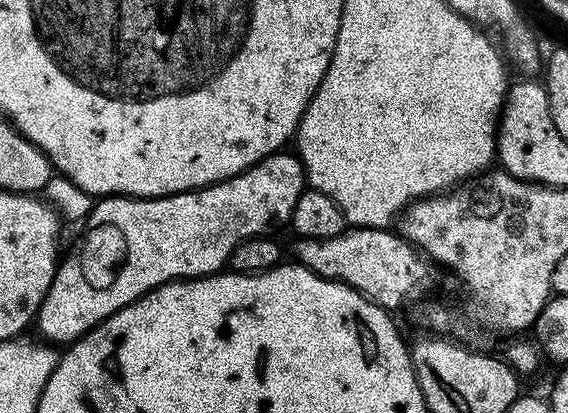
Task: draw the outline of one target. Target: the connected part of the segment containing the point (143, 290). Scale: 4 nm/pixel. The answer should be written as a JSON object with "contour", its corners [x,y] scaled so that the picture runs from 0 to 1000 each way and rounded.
{"contour":[[[495,363],[403,436],[312,475],[171,482],[151,535],[155,554],[127,613],[104,632],[88,702],[63,760],[62,792],[70,792],[79,826],[118,838],[278,692],[301,678],[380,666],[407,632],[408,610],[428,581],[477,564],[477,552],[498,542],[502,550],[512,535],[518,489],[535,462],[528,380]]]}

